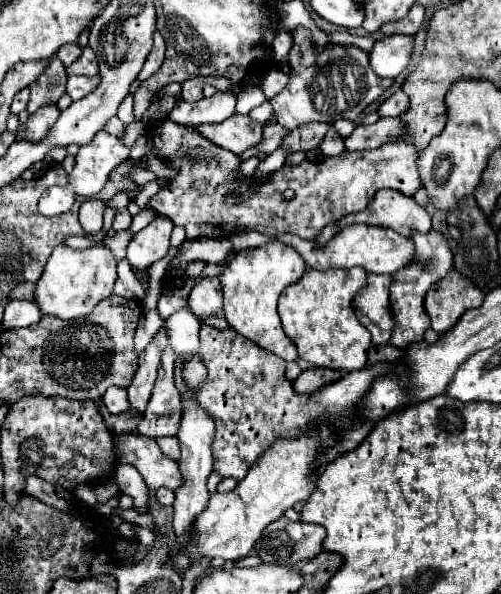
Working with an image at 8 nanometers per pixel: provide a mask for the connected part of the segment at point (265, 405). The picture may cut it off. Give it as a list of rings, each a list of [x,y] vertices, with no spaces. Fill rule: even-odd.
[[[205,326],[199,332],[199,340],[199,356],[207,368],[207,378],[197,390],[197,402],[209,412],[209,416],[213,416],[213,422],[217,424],[217,434],[213,438],[213,470],[219,476],[243,480],[257,456],[261,456],[261,452],[265,452],[275,438],[297,436],[311,420],[321,414],[327,414],[331,420],[335,420],[339,434],[337,446],[325,450],[319,458],[321,464],[333,462],[343,452],[357,448],[371,432],[373,424],[361,424],[355,418],[355,406],[369,390],[373,378],[391,370],[389,364],[375,364],[373,368],[349,372],[341,380],[321,388],[317,394],[303,396],[295,394],[291,382],[285,378],[285,360],[273,356],[271,352],[263,352],[257,348],[257,344],[235,330],[227,328],[219,332],[211,326]]]

